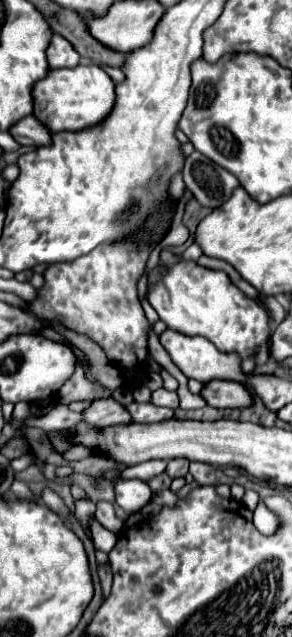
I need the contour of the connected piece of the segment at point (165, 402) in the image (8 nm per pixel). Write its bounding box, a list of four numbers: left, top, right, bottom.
[151,388,179,410]

